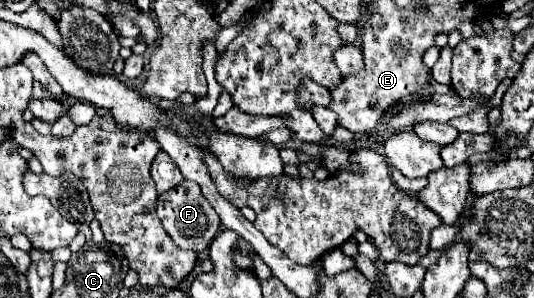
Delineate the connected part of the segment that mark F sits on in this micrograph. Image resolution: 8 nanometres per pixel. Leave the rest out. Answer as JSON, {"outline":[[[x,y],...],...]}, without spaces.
{"outline":[[[187,179],[177,189],[159,195],[157,215],[159,215],[165,231],[171,235],[171,239],[181,249],[191,249],[191,251],[197,251],[197,253],[205,251],[211,245],[211,241],[217,237],[219,225],[221,225],[217,213],[213,211],[209,201],[201,195],[199,185],[193,183],[193,181],[187,181]]]}

